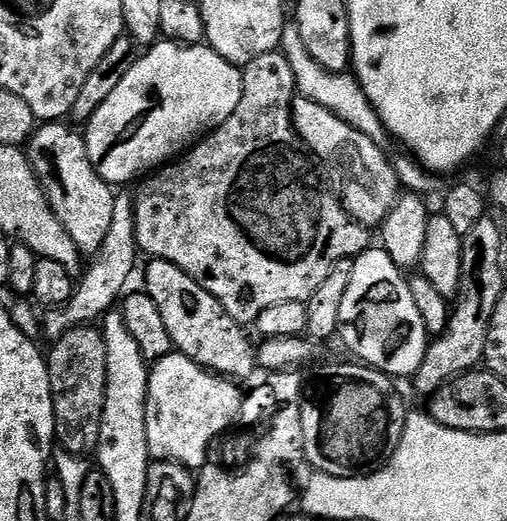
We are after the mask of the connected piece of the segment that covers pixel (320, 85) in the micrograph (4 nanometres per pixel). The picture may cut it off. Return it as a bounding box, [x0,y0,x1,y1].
[281,26,387,142]

